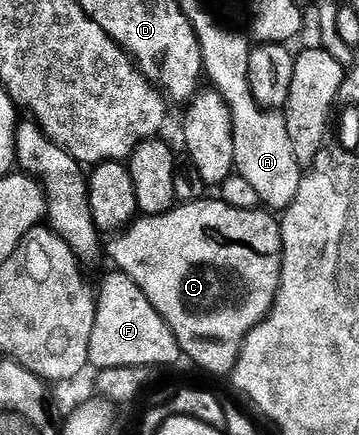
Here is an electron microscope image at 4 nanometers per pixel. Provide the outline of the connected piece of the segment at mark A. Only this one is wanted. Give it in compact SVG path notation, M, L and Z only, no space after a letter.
M241 32L233 38L223 36L221 40L214 40L212 34L205 34L201 44L205 74L208 81L209 78L213 81L210 82L212 89L220 94L231 112L236 173L247 180L255 192L259 192L262 203L270 211L284 212L292 206L299 194L303 168L295 156L295 148L291 148L291 136L287 132L284 113L264 110L255 100L249 79L251 45L250 39L246 38Z

